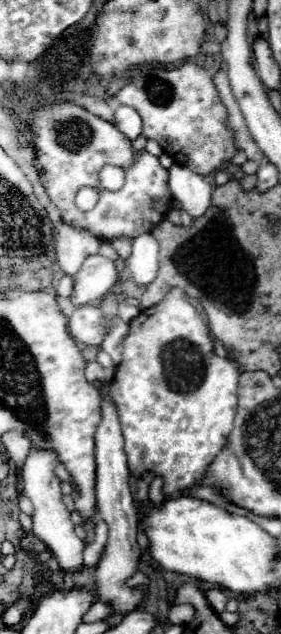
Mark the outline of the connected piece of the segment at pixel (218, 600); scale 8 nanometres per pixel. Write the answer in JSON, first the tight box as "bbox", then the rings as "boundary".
{"bbox":[207,589,229,613],"boundary":[[[211,589],[211,591],[207,591],[207,599],[209,599],[211,607],[213,607],[217,613],[223,613],[229,595],[227,595],[225,591],[221,591],[221,589]]]}

